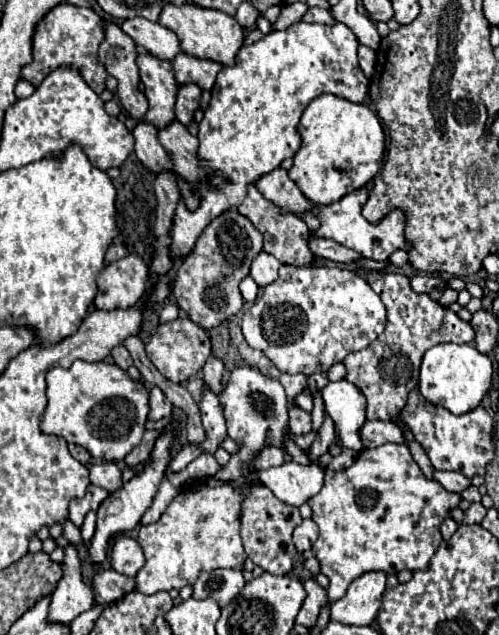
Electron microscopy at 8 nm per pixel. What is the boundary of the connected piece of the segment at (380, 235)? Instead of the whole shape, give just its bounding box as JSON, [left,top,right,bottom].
[312,189,410,261]

